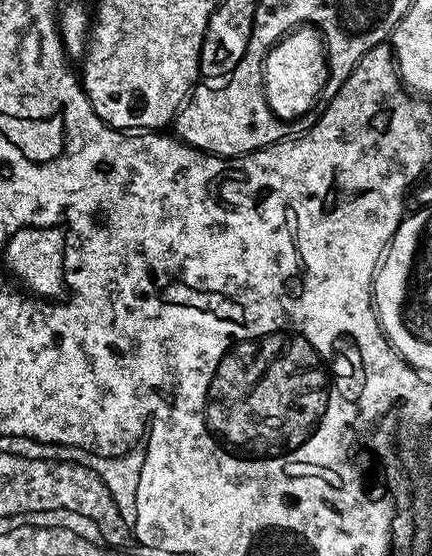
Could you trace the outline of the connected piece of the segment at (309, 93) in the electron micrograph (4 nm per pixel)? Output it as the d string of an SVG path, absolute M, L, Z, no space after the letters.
M303 25L283 35L264 56L262 87L275 119L289 121L306 115L318 98L323 98L328 72L326 70L326 42L316 27Z

